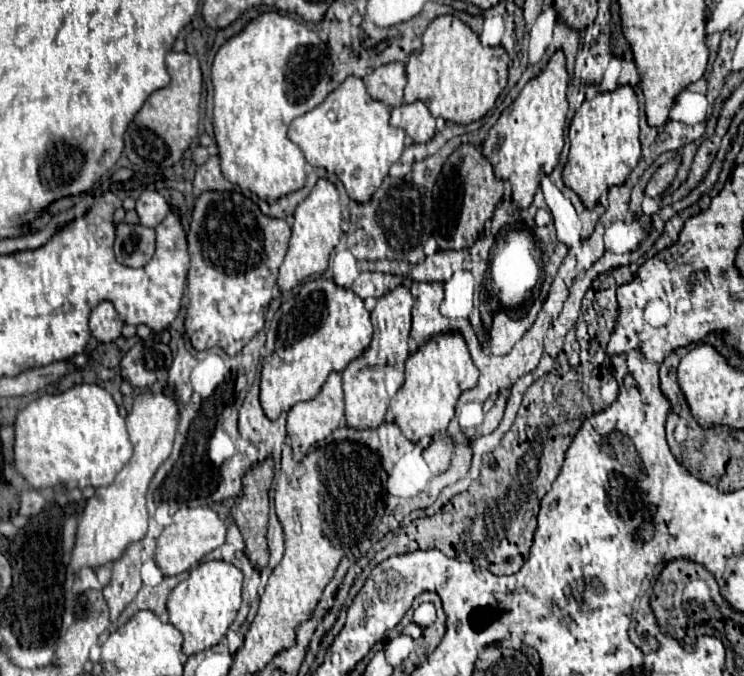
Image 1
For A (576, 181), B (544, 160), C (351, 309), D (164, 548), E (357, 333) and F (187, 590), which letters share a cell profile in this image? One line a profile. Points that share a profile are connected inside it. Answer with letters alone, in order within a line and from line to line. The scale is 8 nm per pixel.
A
B
C E
D
F

